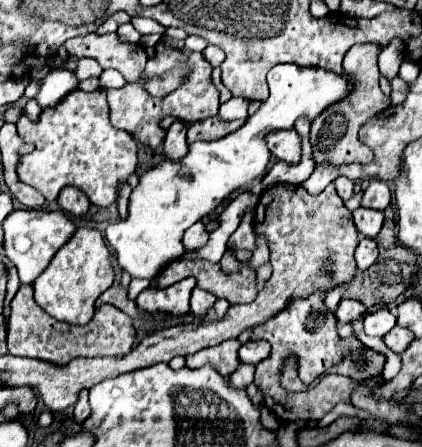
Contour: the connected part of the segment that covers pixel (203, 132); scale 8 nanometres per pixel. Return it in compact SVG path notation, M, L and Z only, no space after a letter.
M213 115L211 119L203 119L203 121L191 123L189 131L187 131L187 141L189 143L195 143L199 139L203 139L203 141L215 141L215 139L221 139L221 137L229 135L231 131L239 129L243 123L245 123L245 119L223 121L219 115Z

